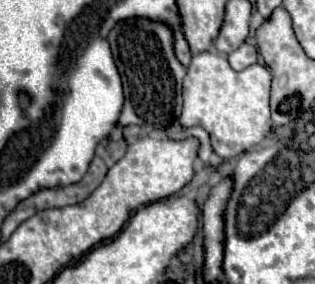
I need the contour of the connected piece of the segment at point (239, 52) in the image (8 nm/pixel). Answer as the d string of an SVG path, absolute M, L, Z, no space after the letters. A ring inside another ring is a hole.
M242 43L236 51L232 51L232 53L228 55L228 63L230 63L230 67L236 69L236 71L246 69L248 65L256 63L256 49L254 49L252 45L248 45L248 43Z

